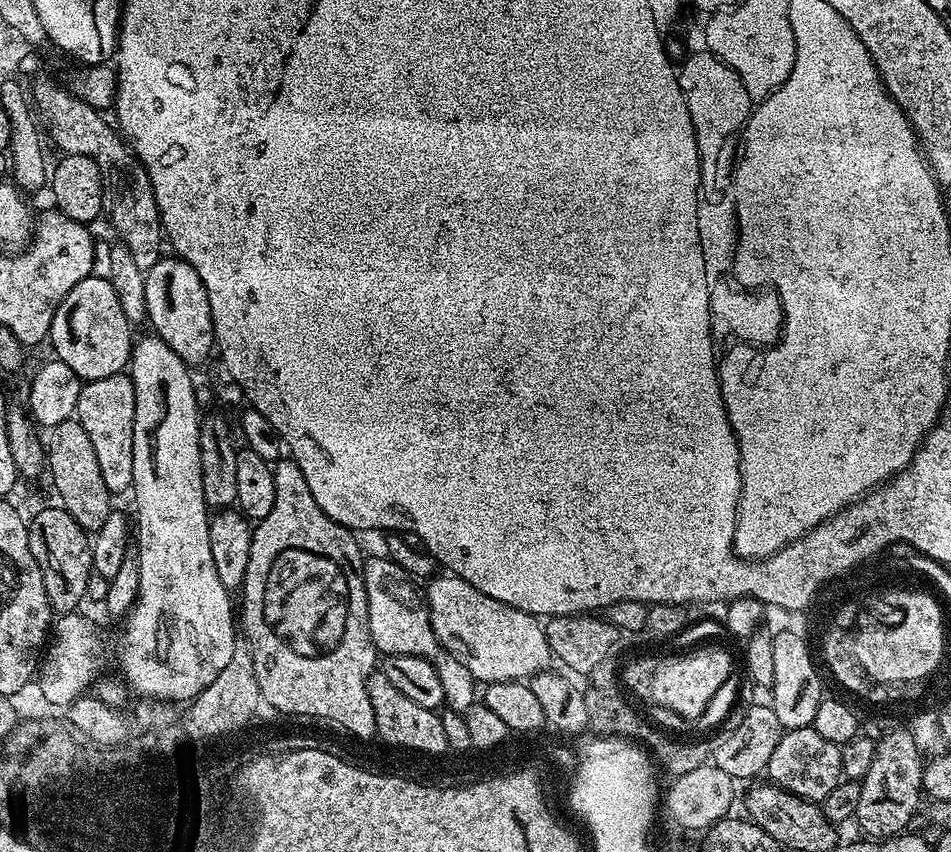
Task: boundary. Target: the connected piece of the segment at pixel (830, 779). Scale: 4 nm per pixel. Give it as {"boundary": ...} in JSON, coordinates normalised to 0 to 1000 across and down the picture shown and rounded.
{"boundary":[[[852,852],[830,854],[821,863],[818,876],[814,876],[814,885],[810,885],[805,903],[807,914],[844,939],[865,941],[885,918],[887,911],[883,879],[884,874],[869,871],[869,866],[864,866],[864,862],[860,862]]]}

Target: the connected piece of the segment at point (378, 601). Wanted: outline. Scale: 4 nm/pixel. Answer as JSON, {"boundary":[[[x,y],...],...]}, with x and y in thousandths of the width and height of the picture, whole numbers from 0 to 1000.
{"boundary":[[[401,650],[392,657],[388,656],[382,668],[383,687],[385,688],[385,707],[387,708],[387,734],[396,766],[404,770],[414,768],[435,768],[453,777],[465,798],[467,826],[476,836],[485,838],[493,829],[502,825],[503,803],[497,798],[494,788],[473,769],[461,754],[450,724],[450,711],[438,682],[423,669],[407,651]]]}

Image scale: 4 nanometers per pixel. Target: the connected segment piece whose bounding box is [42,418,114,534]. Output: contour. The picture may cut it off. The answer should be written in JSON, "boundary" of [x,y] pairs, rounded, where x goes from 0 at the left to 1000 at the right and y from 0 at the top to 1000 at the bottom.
{"boundary":[[[79,491],[62,495],[56,502],[49,504],[48,511],[44,516],[49,534],[48,554],[49,558],[55,558],[55,568],[63,581],[62,595],[69,597],[89,624],[99,627],[120,599],[120,582],[111,575],[107,552],[103,552],[103,536],[99,534],[99,523],[95,520],[90,505],[86,505],[84,494]]]}

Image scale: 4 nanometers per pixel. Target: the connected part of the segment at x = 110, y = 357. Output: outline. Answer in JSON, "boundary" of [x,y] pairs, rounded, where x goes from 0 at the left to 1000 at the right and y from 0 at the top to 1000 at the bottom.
{"boundary":[[[100,322],[84,329],[82,336],[69,345],[55,374],[53,405],[58,421],[74,430],[88,448],[103,444],[116,444],[130,437],[139,421],[141,403],[140,381],[128,366],[127,356],[117,331]]]}

